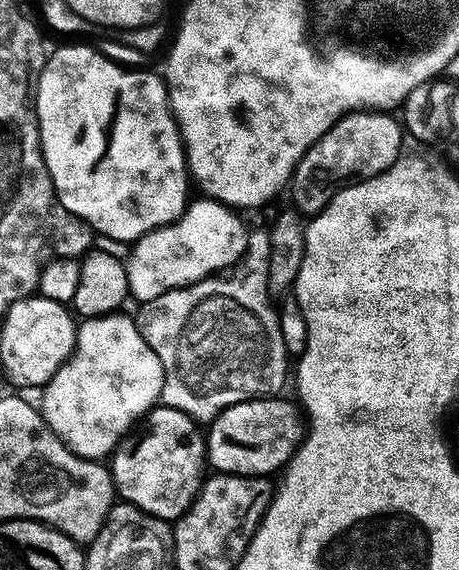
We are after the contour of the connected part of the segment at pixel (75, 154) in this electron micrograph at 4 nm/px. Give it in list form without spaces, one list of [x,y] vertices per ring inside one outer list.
[[[61,46],[54,54],[52,51],[46,57],[45,66],[37,78],[35,105],[37,127],[41,133],[41,151],[45,157],[47,172],[57,190],[57,199],[61,201],[63,208],[67,208],[67,212],[79,216],[100,237],[102,234],[105,238],[114,238],[115,241],[126,244],[136,242],[138,238],[160,229],[161,226],[170,226],[176,218],[180,218],[191,198],[191,175],[181,129],[177,126],[172,107],[169,106],[169,87],[165,85],[164,77],[160,73],[152,74],[149,70],[124,70],[119,63],[112,62],[107,55],[100,54],[89,46]]]

